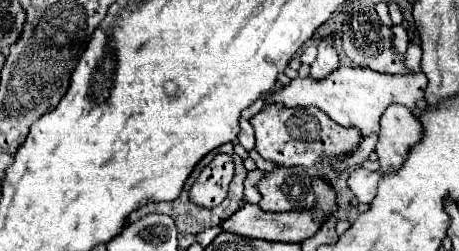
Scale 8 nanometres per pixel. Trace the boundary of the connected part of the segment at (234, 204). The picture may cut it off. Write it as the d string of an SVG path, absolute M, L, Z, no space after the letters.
M233 153L235 170L233 180L231 180L231 186L229 186L229 196L223 200L223 204L221 206L217 206L217 208L201 208L201 206L197 206L197 204L191 204L191 200L189 200L189 186L194 182L195 178L190 178L187 181L187 186L181 192L181 196L177 198L177 200L173 200L171 202L159 202L159 203L148 203L135 212L131 212L131 216L127 218L127 222L133 222L133 220L139 220L141 216L145 216L151 213L165 214L171 216L173 220L175 220L175 224L177 224L177 228L179 228L179 232L189 232L189 234L199 234L201 230L205 230L205 228L213 228L213 226L219 226L223 220L227 220L231 214L235 214L241 206L243 206L243 180L245 180L245 174L247 174L247 170L245 170L245 166L243 166L243 160Z

